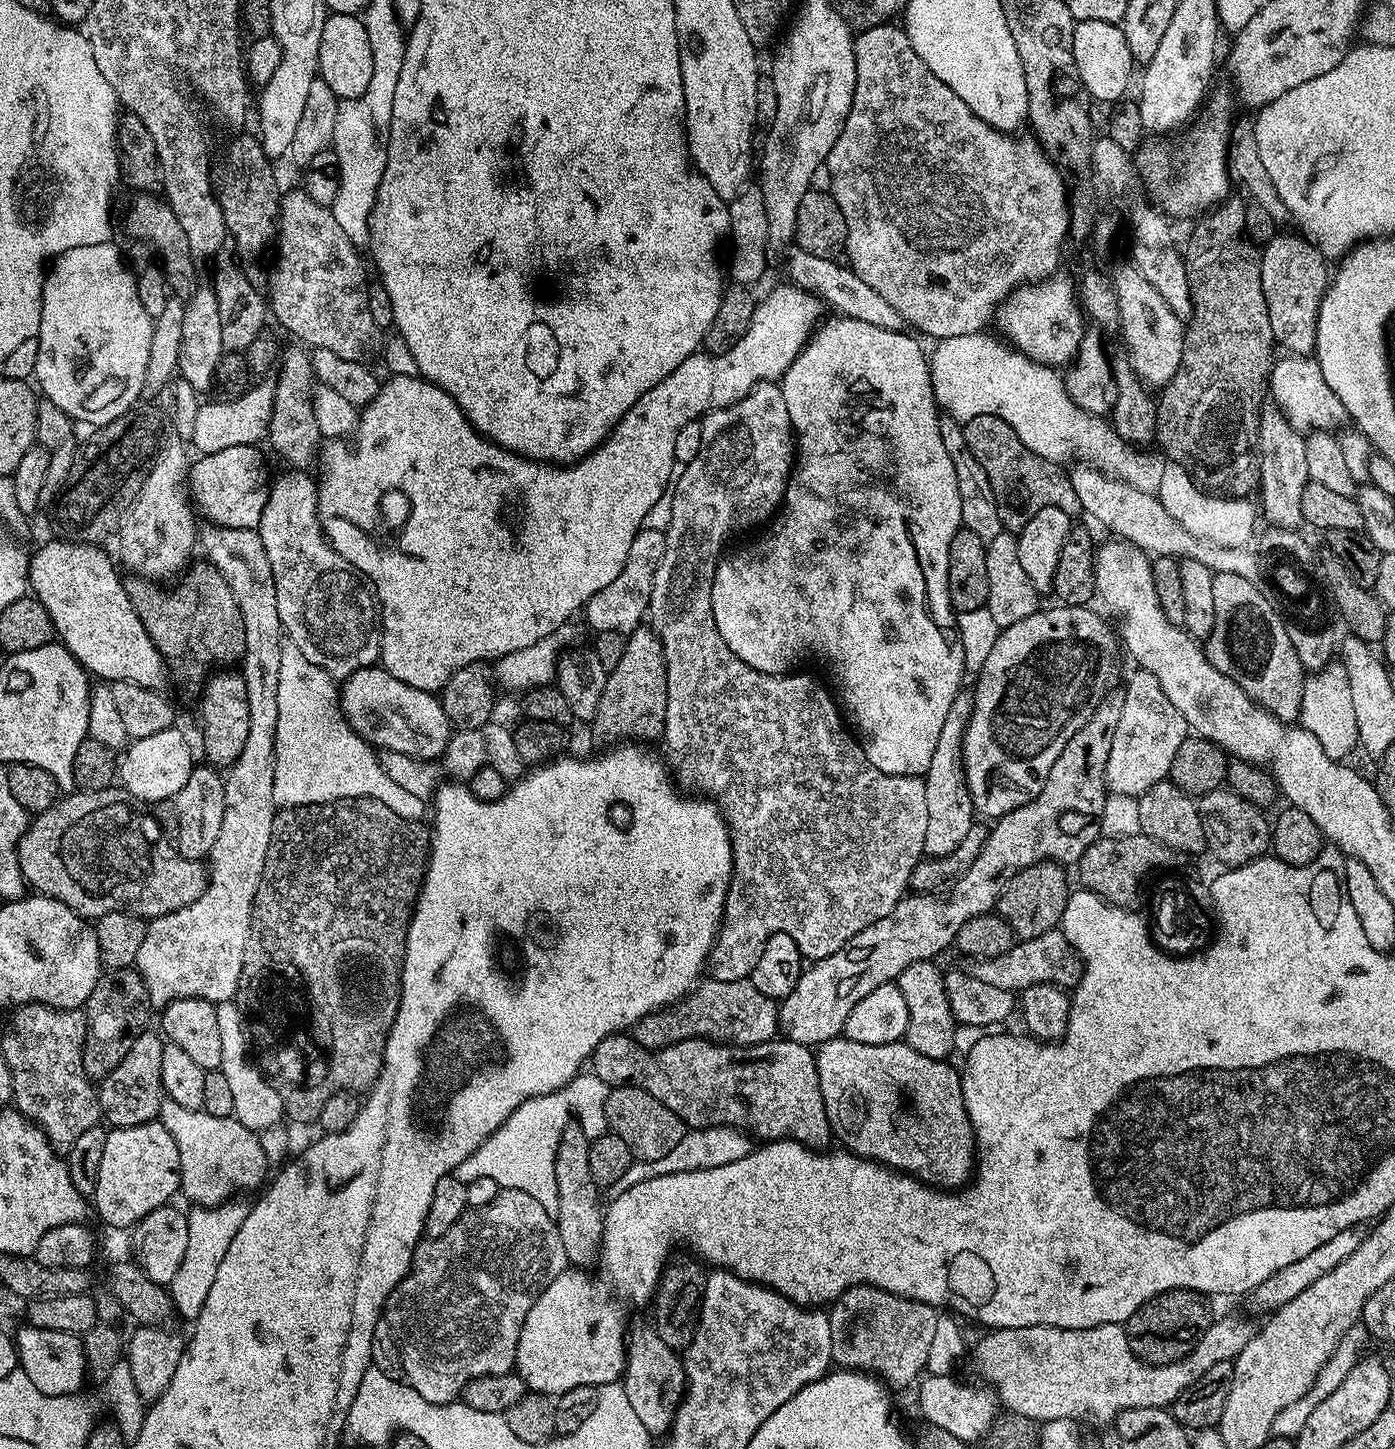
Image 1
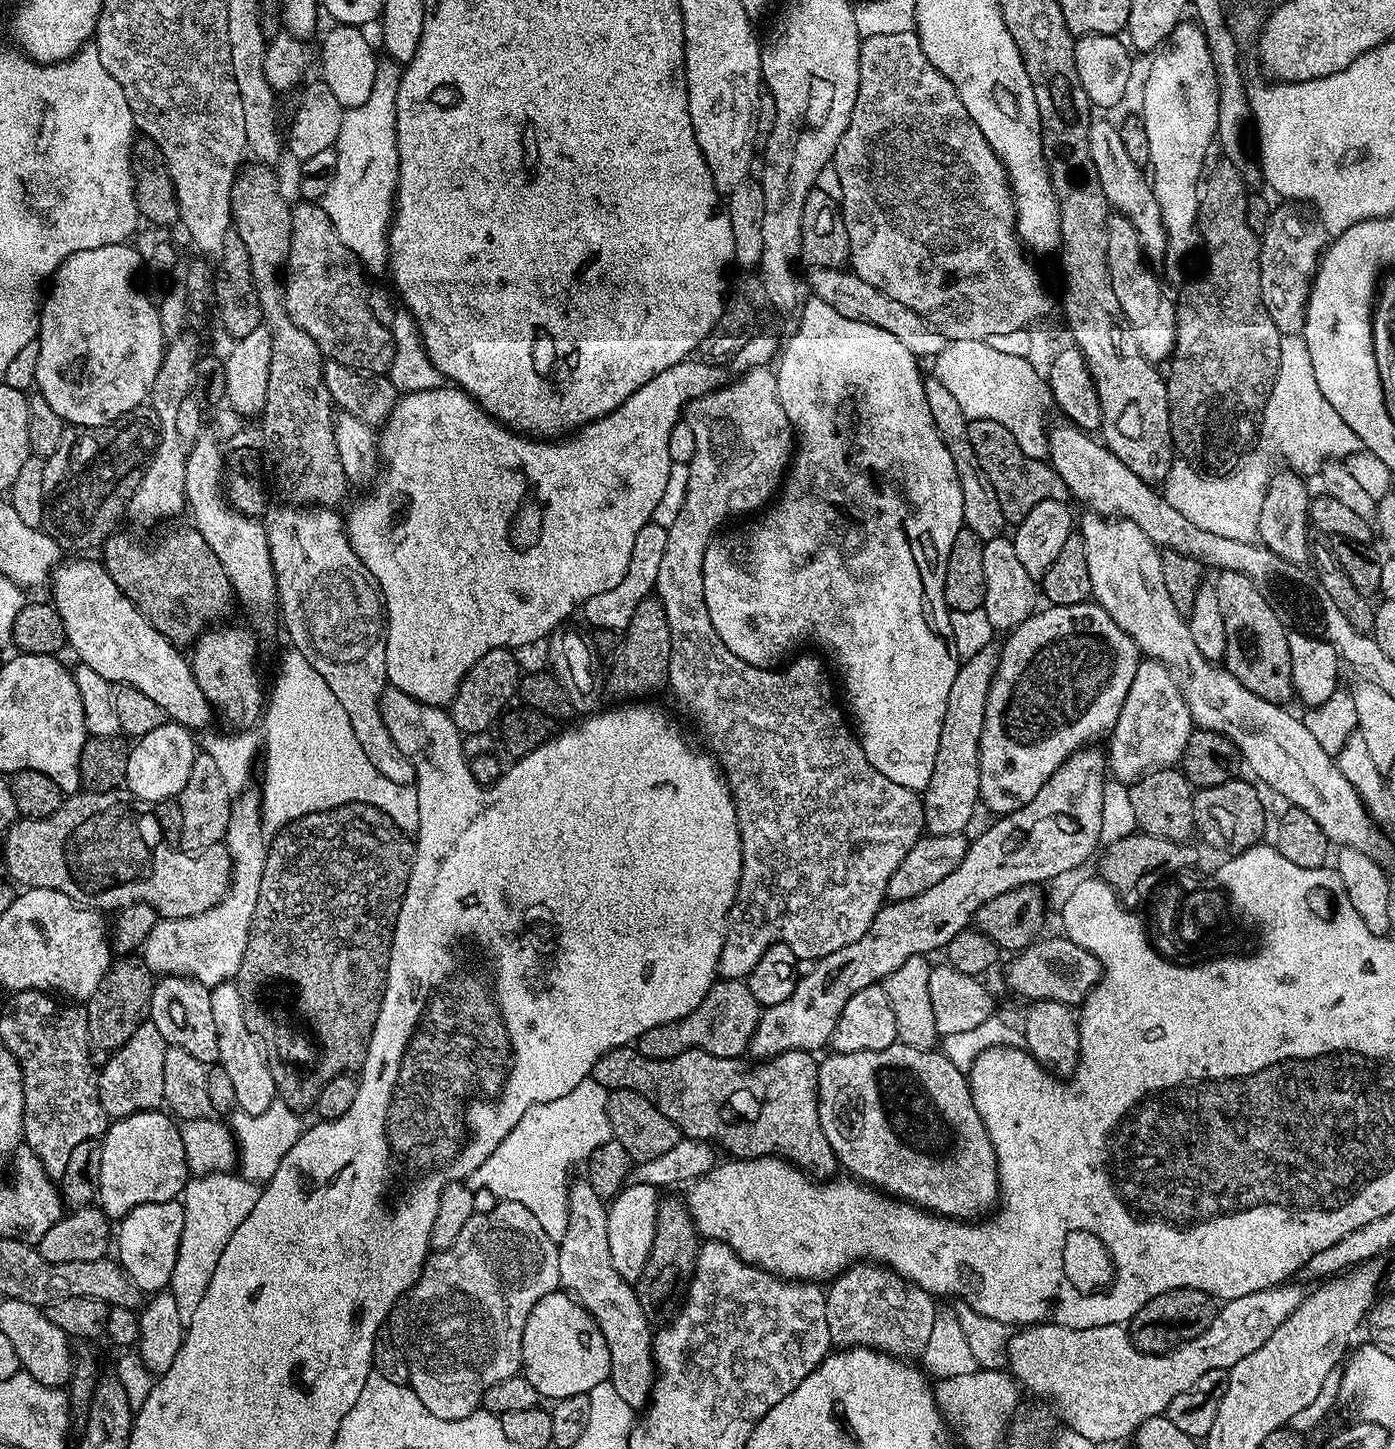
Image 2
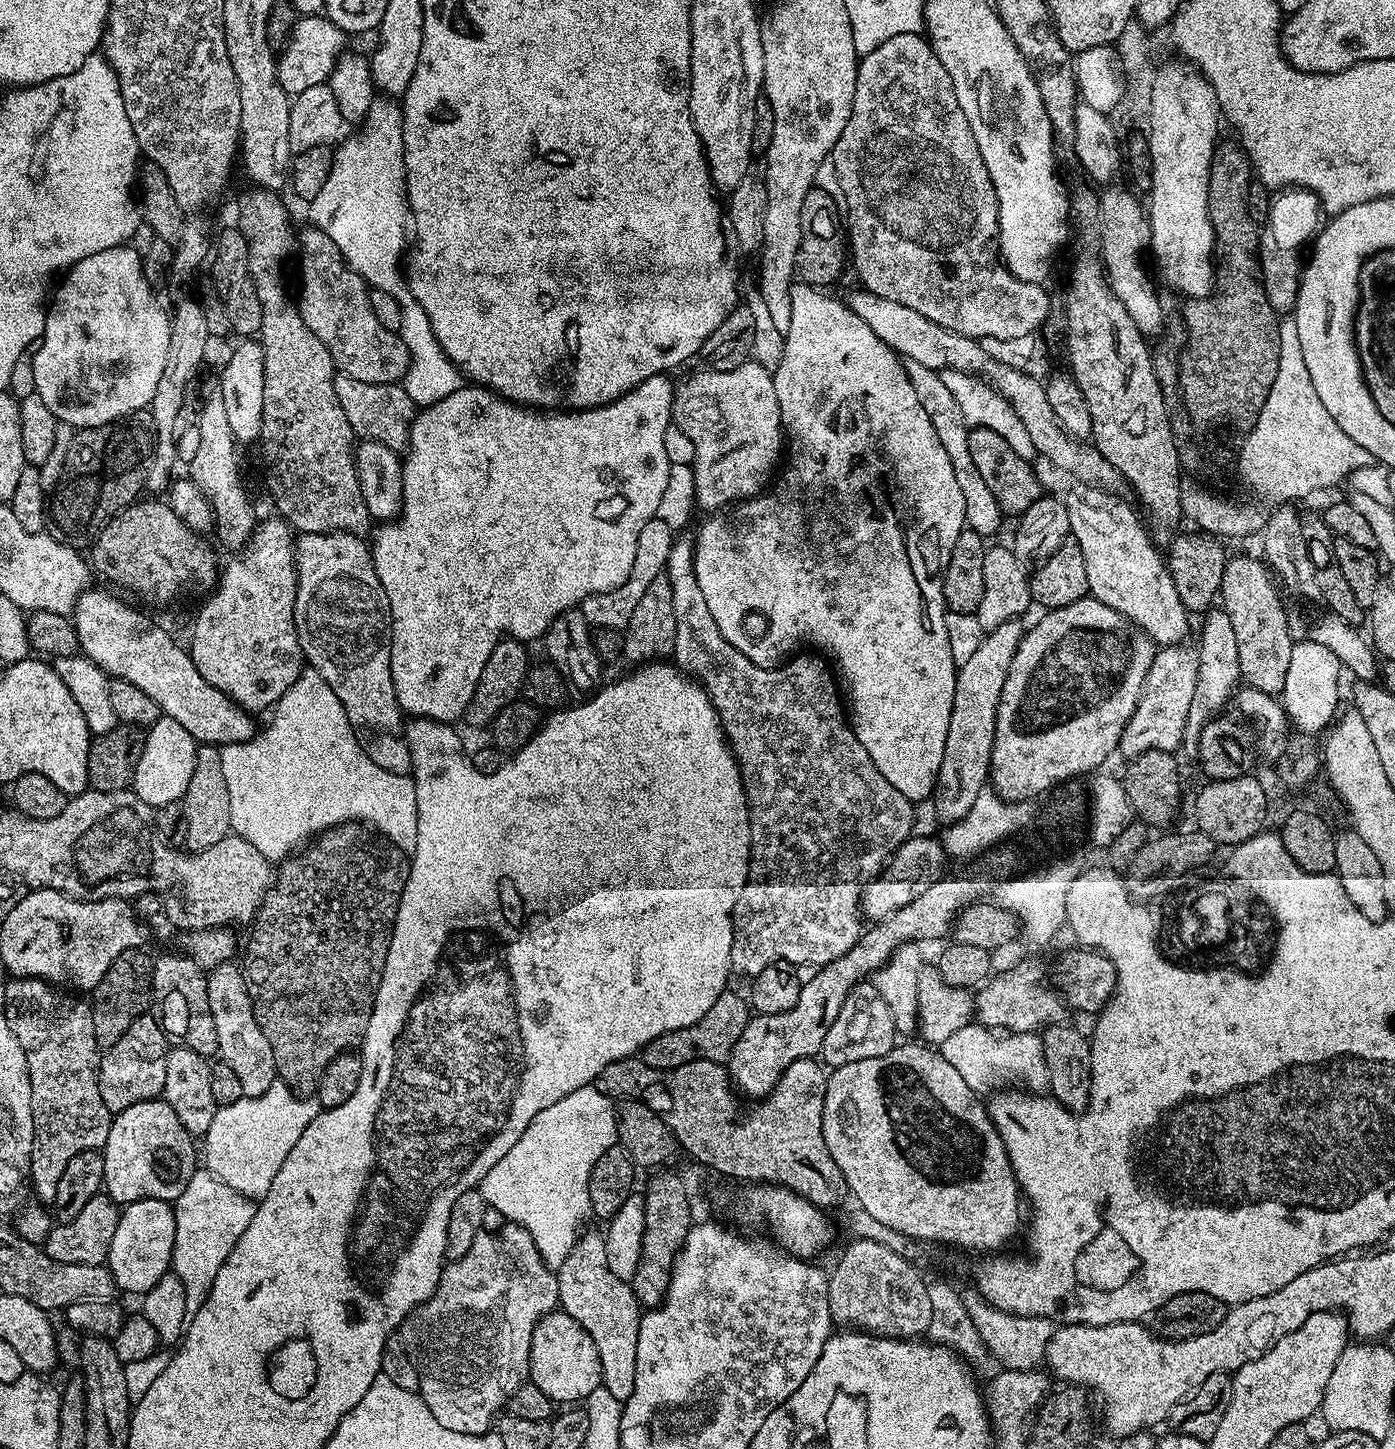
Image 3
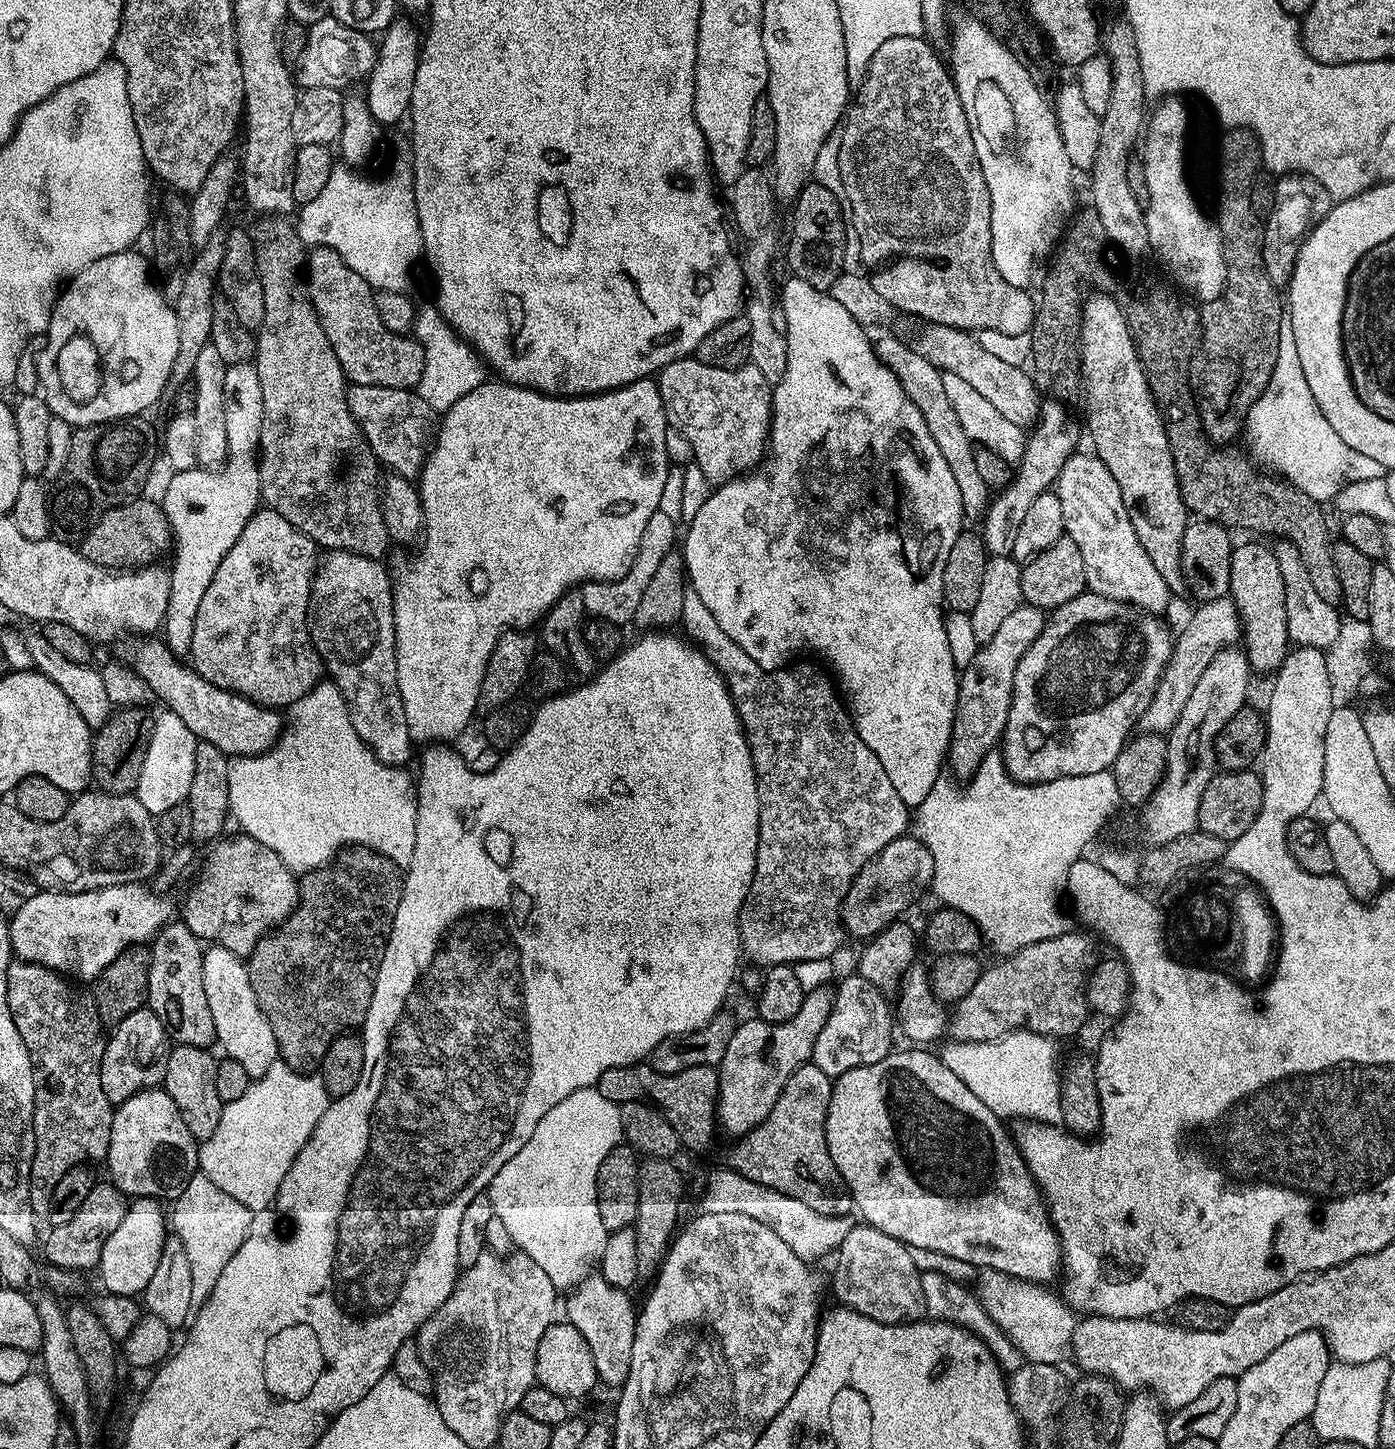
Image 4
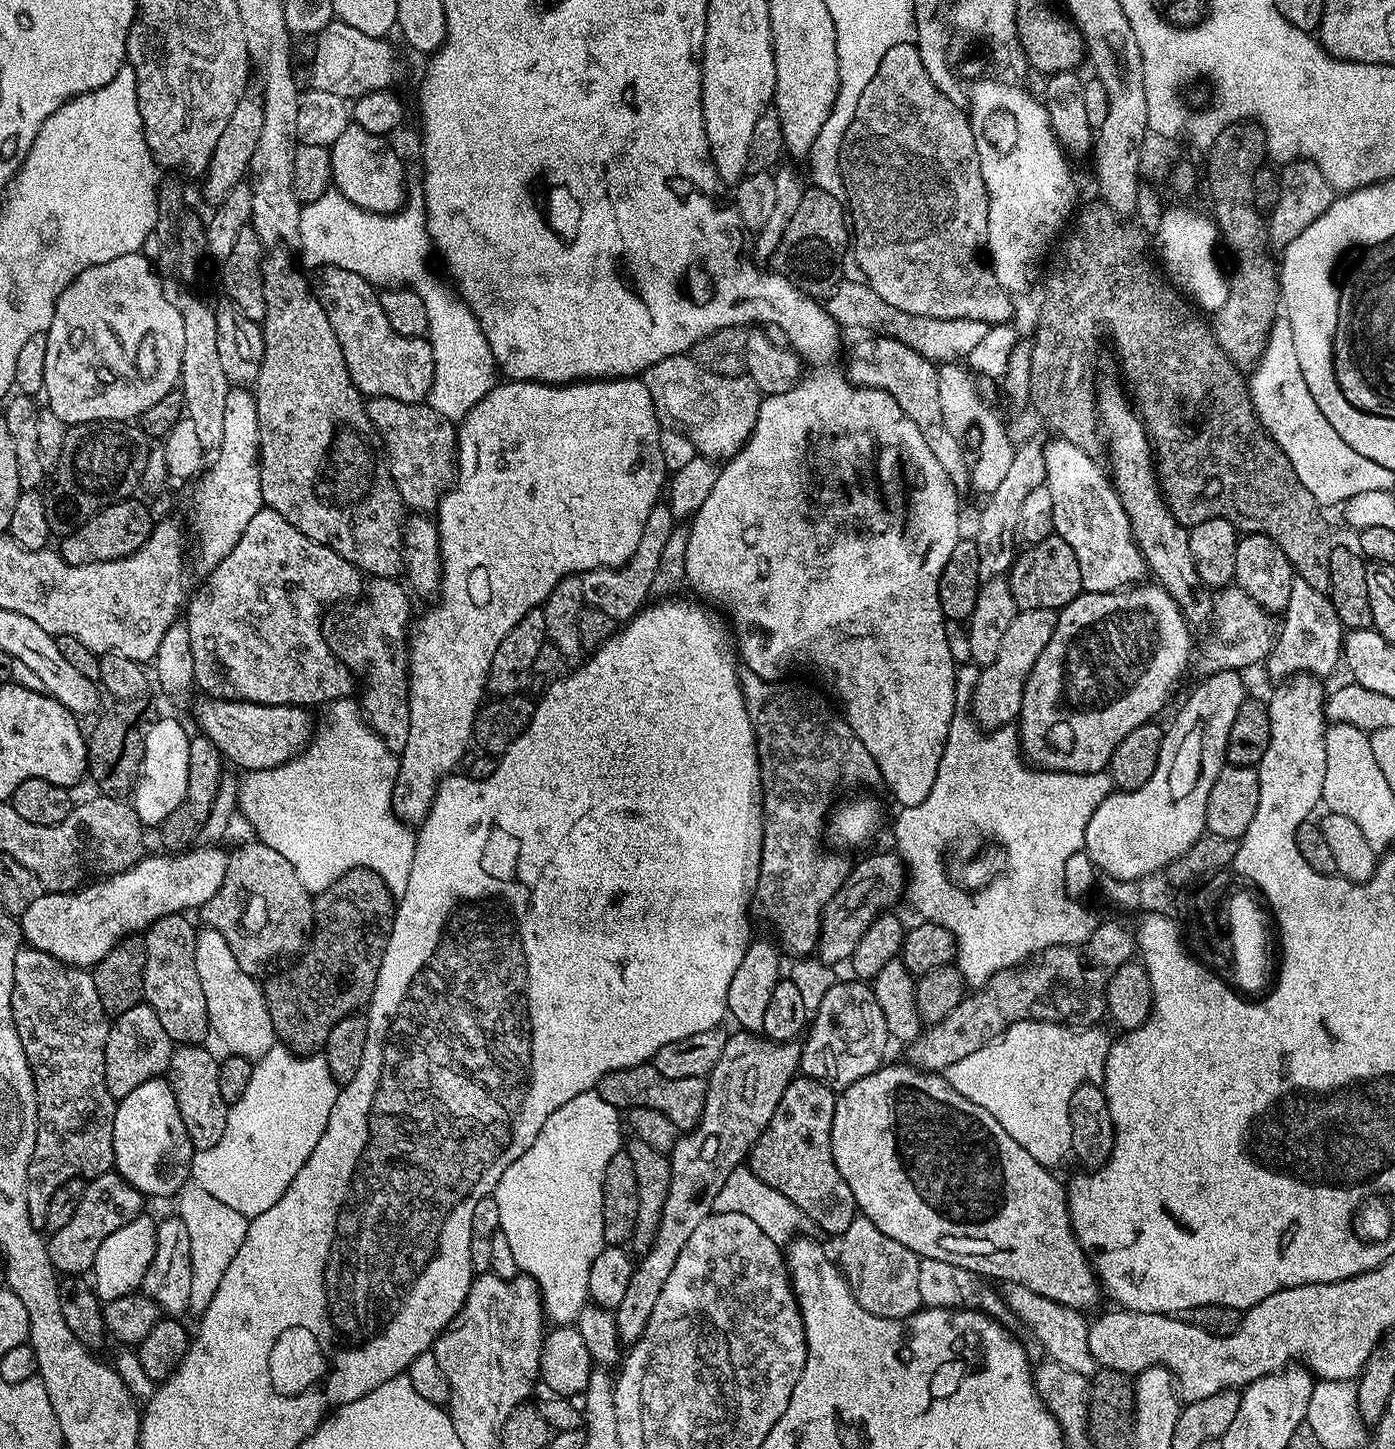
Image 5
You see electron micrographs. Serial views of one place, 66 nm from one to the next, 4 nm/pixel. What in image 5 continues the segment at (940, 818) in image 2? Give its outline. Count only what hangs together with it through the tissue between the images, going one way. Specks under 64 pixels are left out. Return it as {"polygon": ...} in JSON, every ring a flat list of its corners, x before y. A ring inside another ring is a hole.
{"polygon":[[1055,608,1017,611,1014,622,1010,622,1010,627,1002,638,1002,646,998,646,998,656,994,662,983,665,974,686,970,715,981,728,1003,728,1019,717,1026,678,1030,678,1030,670,1034,670,1034,662,1038,662,1038,654,1046,650,1046,642,1050,642,1050,634,1054,634,1057,615]]}

